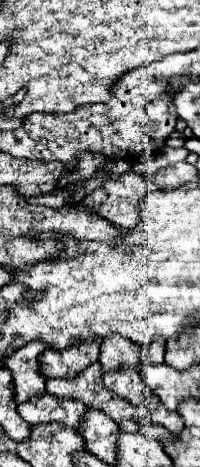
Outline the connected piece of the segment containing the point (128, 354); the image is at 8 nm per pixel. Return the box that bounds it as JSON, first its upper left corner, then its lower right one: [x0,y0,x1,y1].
[98,333,142,373]

